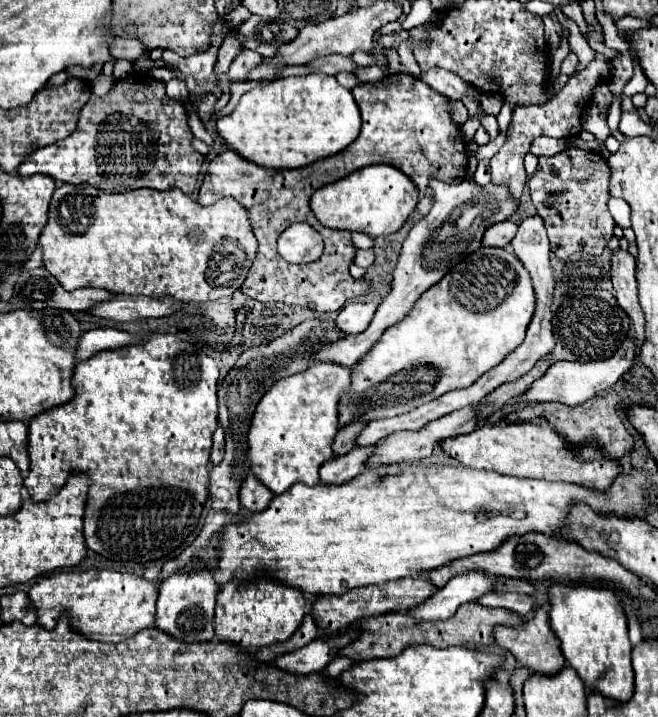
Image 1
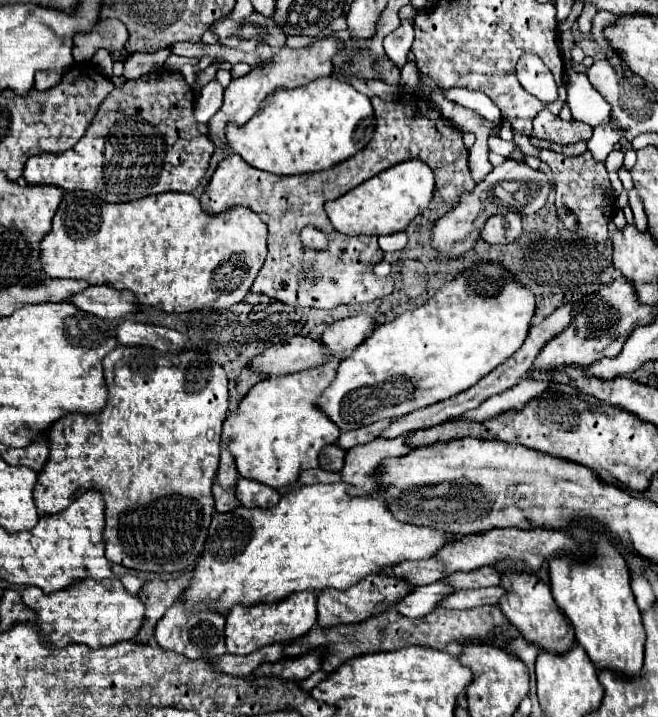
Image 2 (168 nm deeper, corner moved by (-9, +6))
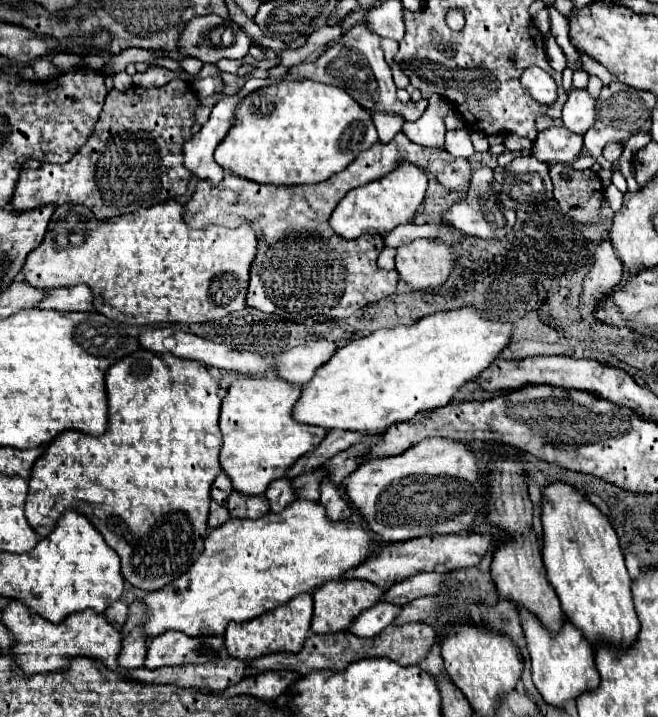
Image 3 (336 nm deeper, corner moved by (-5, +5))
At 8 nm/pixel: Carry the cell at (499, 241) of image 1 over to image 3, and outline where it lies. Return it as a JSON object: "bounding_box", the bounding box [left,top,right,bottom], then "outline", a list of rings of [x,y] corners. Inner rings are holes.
{"bounding_box":[441,167,515,239],"outline":[[[489,167],[475,169],[465,199],[453,203],[447,211],[443,211],[443,215],[441,215],[443,223],[453,225],[453,227],[457,227],[463,233],[473,235],[473,237],[481,237],[481,239],[503,239],[513,229],[513,225],[515,225],[515,211],[507,209],[505,205],[501,205],[499,195],[489,187],[491,181],[493,181],[493,169],[489,169]]]}

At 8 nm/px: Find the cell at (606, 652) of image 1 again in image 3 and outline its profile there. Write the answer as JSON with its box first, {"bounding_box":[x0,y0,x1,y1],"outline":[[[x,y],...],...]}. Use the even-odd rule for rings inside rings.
{"bounding_box":[543,481,639,647],"outline":[[[555,481],[543,487],[543,561],[567,619],[597,643],[601,639],[627,647],[639,633],[639,619],[631,599],[631,577],[627,573],[619,537],[605,513],[601,513],[581,491]]]}

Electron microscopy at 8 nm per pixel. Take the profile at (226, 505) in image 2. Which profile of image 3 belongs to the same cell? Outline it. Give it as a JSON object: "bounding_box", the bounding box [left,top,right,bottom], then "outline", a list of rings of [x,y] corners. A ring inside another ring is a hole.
{"bounding_box":[207,501,229,529],"outline":[[[211,501],[211,513],[209,513],[207,525],[209,525],[211,529],[215,529],[217,525],[223,525],[225,521],[229,521],[229,511],[227,511],[227,507],[221,507],[221,505],[217,505],[215,501]]]}

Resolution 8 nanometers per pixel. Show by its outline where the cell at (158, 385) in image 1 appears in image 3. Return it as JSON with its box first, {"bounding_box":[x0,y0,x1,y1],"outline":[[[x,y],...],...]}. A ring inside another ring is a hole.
{"bounding_box":[25,351,221,591],"outline":[[[137,351],[121,359],[107,371],[105,381],[109,395],[107,433],[91,437],[79,431],[65,431],[47,445],[47,453],[35,461],[29,477],[25,517],[39,537],[47,537],[57,519],[67,509],[75,509],[93,523],[105,543],[119,555],[125,581],[143,591],[157,591],[187,573],[203,553],[211,485],[221,473],[219,381],[197,361],[153,351]]]}

